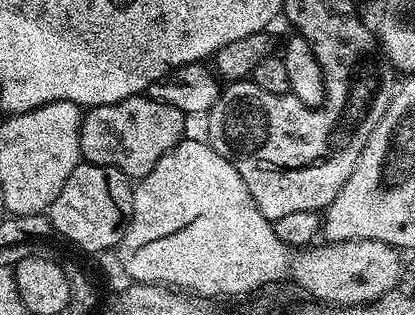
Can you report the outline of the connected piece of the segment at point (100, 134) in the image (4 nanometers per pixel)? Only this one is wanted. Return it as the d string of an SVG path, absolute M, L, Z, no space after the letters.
M149 96L120 100L116 104L91 106L83 113L80 128L82 158L97 166L111 166L131 180L148 176L156 168L156 160L164 156L187 133L187 115L172 104L164 104Z

